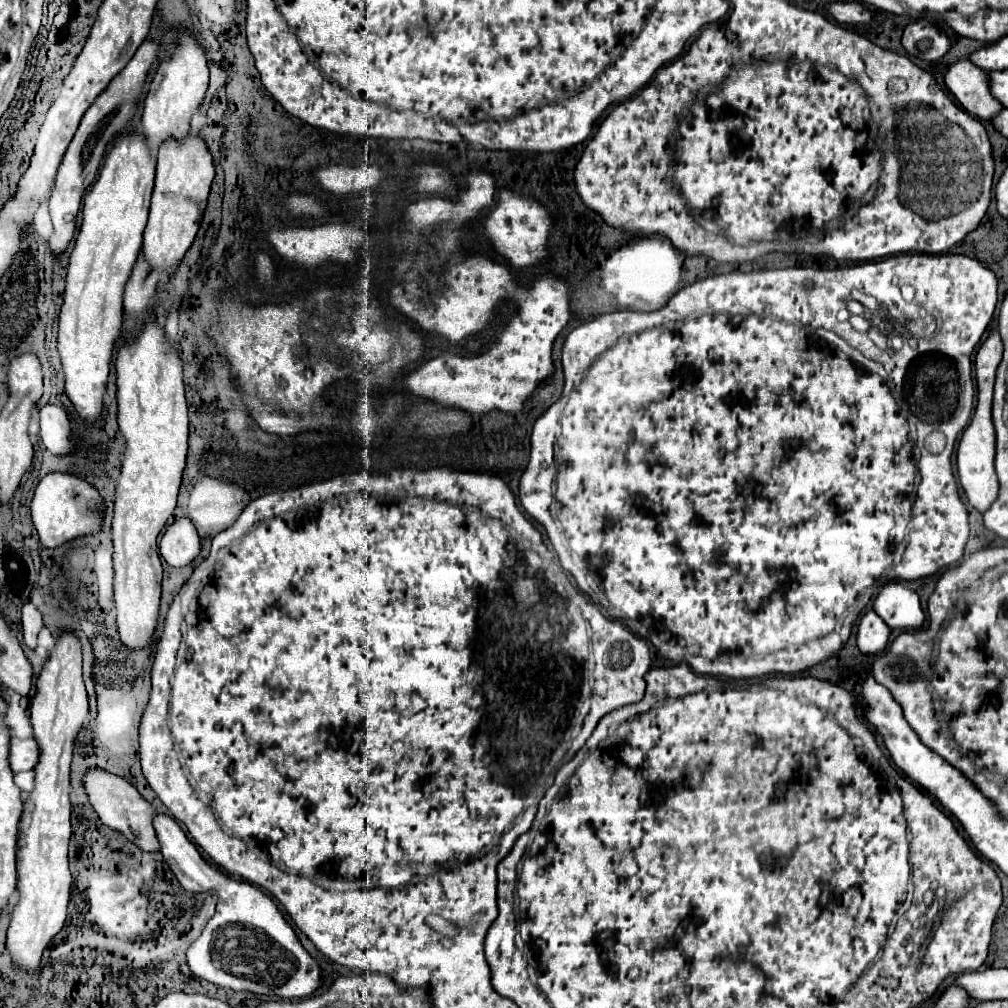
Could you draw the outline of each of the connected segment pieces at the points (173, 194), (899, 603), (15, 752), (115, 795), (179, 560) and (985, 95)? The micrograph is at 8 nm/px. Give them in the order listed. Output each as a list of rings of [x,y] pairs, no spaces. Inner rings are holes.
[[[189,136],[179,146],[163,144],[163,148],[159,150],[155,188],[141,254],[149,266],[149,272],[157,272],[161,280],[169,280],[175,276],[181,260],[191,248],[203,218],[213,176],[215,176],[213,160],[201,138]]]
[[[893,580],[881,588],[873,602],[873,610],[893,630],[917,630],[925,622],[917,592],[899,580]]]
[[[11,738],[9,744],[9,764],[13,772],[21,772],[21,770],[33,770],[35,760],[39,758],[39,752],[35,748],[35,740],[19,740],[19,738]]]
[[[89,768],[83,776],[83,786],[89,796],[91,806],[95,808],[95,812],[99,814],[103,824],[107,824],[113,830],[123,832],[141,850],[147,850],[147,852],[159,850],[159,842],[157,842],[153,824],[151,824],[151,816],[155,814],[155,808],[135,790],[135,786],[131,786],[127,780],[107,772],[103,768]]]
[[[177,518],[161,536],[159,554],[171,566],[187,566],[201,552],[201,542],[195,524],[189,518]]]
[[[967,58],[951,64],[943,74],[943,82],[963,110],[979,120],[991,120],[991,116],[1003,108],[989,92],[987,72],[971,64]]]

